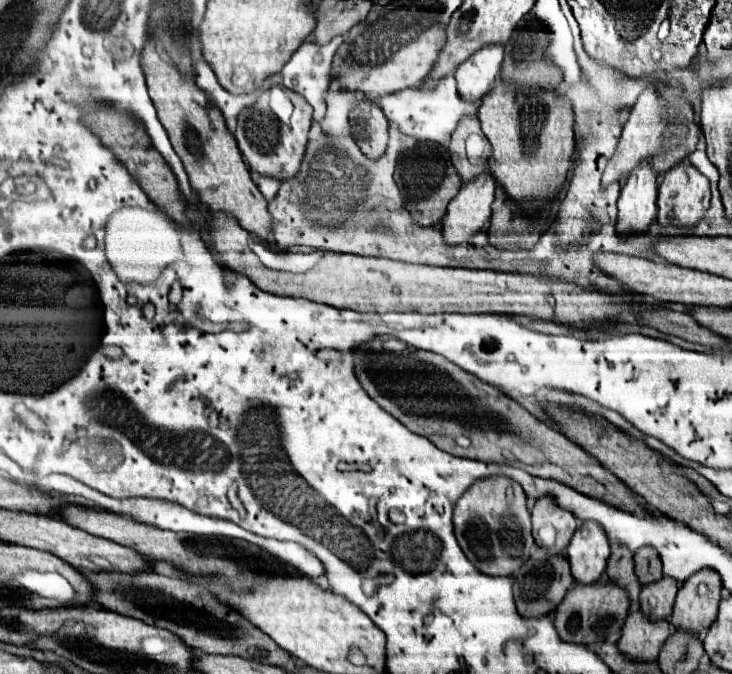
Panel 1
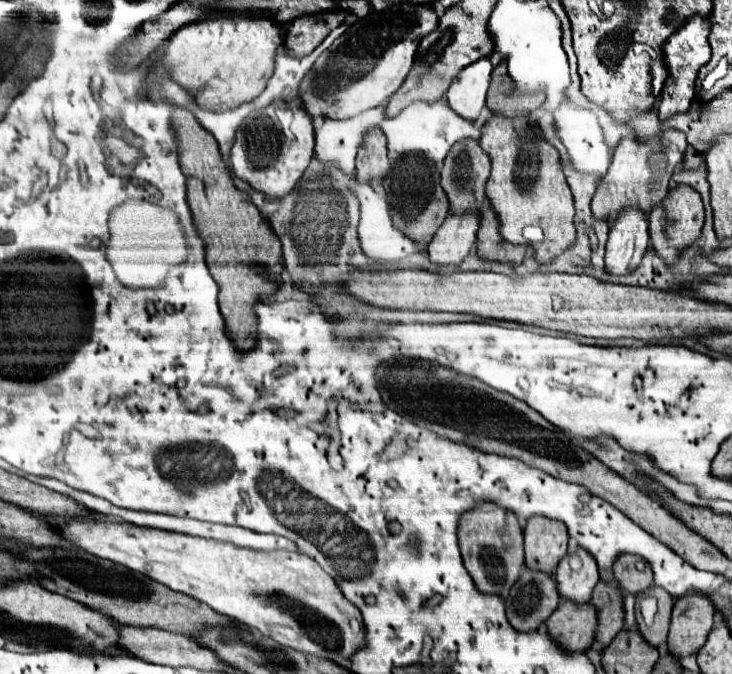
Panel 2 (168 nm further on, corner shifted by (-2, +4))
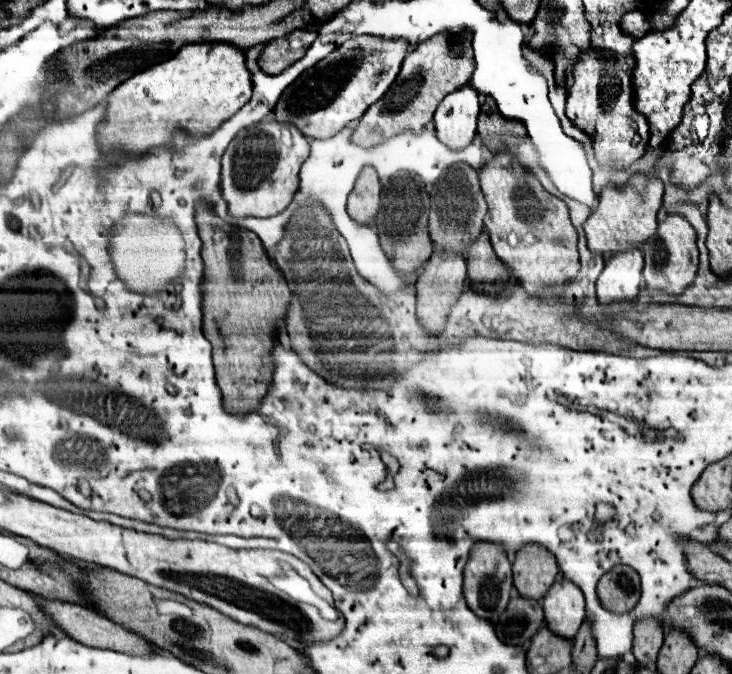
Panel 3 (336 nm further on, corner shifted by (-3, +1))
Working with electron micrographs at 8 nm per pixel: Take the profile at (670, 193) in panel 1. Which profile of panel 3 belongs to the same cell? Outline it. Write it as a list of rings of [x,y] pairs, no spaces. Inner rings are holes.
[[[677,214],[667,216],[663,222],[659,222],[657,234],[643,244],[643,258],[645,258],[643,278],[645,278],[645,284],[647,284],[651,296],[683,294],[683,290],[693,282],[693,278],[697,274],[697,264],[699,264],[699,252],[697,252],[697,244],[695,244],[693,226]]]

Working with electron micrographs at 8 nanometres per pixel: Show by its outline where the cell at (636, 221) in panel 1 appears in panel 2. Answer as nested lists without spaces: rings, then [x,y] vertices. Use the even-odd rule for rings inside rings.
[[[636,207],[624,209],[610,227],[606,243],[606,269],[618,275],[636,269],[648,247],[650,237],[646,213]]]

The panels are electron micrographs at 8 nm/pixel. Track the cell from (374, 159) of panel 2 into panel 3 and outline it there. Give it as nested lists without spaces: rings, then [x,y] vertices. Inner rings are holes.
[[[365,168],[359,174],[353,192],[349,194],[347,202],[349,216],[357,220],[357,224],[371,224],[371,220],[379,210],[379,194],[381,194],[381,184],[377,172],[373,168]]]

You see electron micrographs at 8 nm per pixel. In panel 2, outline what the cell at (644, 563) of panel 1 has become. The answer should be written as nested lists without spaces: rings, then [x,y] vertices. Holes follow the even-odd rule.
[[[620,555],[614,563],[614,577],[628,593],[640,593],[654,583],[652,567],[638,555]]]

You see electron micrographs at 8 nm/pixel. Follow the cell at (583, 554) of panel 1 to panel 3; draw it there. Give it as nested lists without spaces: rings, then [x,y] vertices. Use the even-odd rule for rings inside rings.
[[[557,578],[553,588],[543,598],[541,606],[545,612],[543,624],[553,634],[565,640],[573,640],[577,628],[585,620],[585,600],[581,590],[573,582],[565,578]]]

